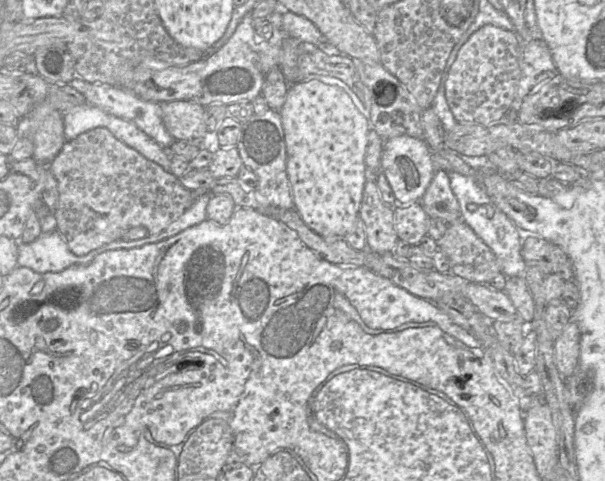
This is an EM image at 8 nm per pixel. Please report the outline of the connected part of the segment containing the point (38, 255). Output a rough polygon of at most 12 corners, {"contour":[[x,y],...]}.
{"contour":[[54,230],[19,242],[18,266],[38,273],[86,264],[98,254],[150,240],[116,240],[84,256],[71,252]]}

